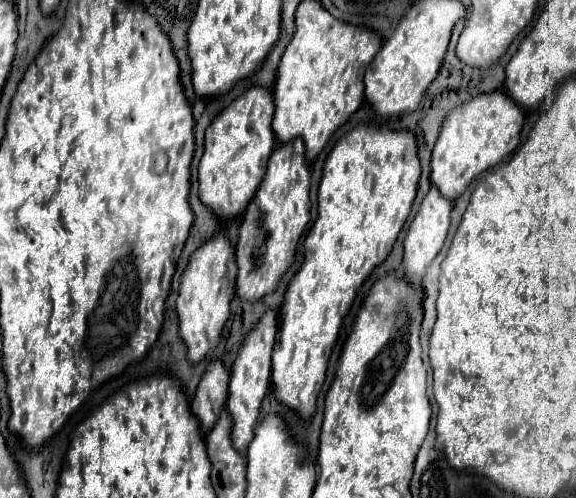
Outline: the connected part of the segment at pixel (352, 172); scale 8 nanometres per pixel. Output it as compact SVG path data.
M358 124L328 154L318 188L318 220L304 242L304 260L290 280L280 306L280 338L272 354L271 384L276 398L294 408L304 420L316 410L316 396L326 378L326 364L338 338L342 318L352 306L360 284L392 250L416 196L420 160L416 136L410 130L390 130L386 126Z

